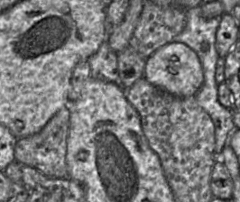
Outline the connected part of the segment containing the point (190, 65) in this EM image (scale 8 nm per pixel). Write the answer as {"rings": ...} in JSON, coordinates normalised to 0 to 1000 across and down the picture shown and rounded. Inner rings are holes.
{"rings":[[[721,203],[608,287],[600,386],[725,475],[783,485],[838,441],[850,356],[817,257]]]}

